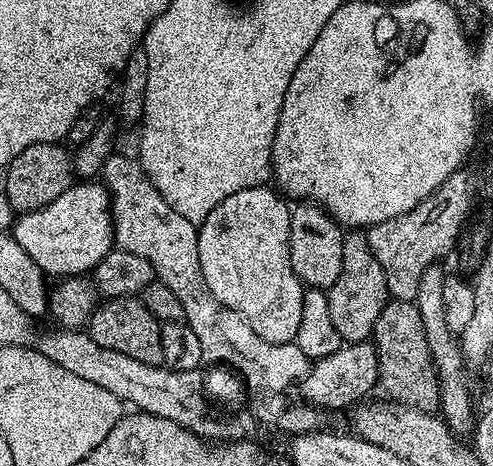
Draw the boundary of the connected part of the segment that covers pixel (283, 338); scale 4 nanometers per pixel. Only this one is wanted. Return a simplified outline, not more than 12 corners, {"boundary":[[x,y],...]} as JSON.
{"boundary":[[270,186],[198,224],[205,285],[270,343],[290,343],[305,288],[291,207]]}

